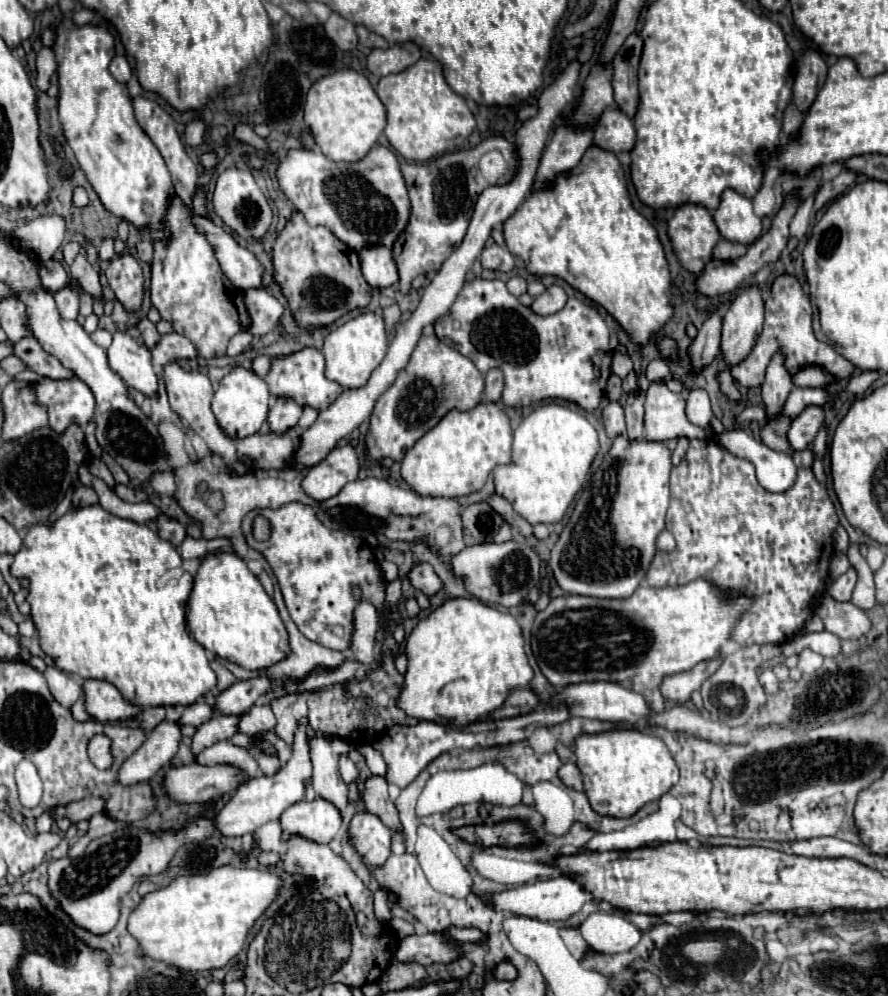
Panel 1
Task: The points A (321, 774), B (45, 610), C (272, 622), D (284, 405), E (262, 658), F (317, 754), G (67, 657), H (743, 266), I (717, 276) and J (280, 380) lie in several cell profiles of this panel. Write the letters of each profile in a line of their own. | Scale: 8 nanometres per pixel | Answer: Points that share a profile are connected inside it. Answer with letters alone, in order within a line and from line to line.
A F
B G
C E
D
H I
J

